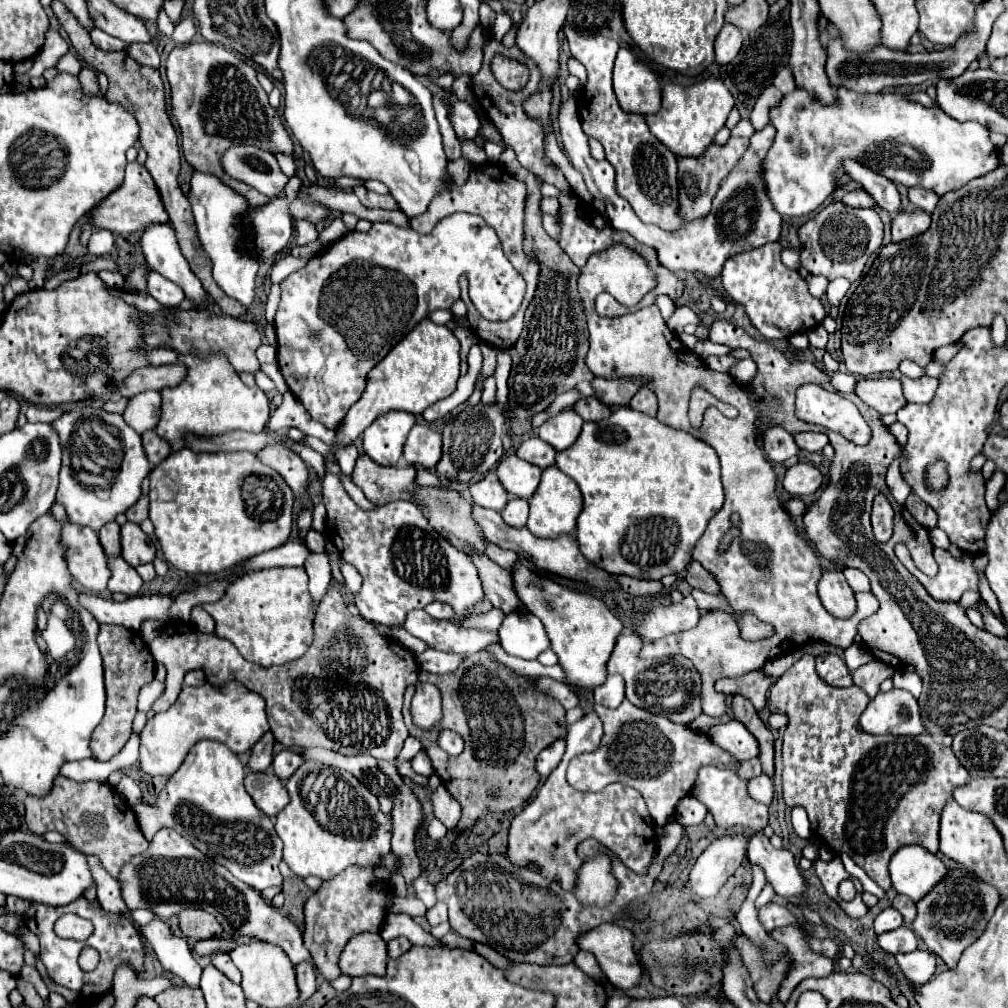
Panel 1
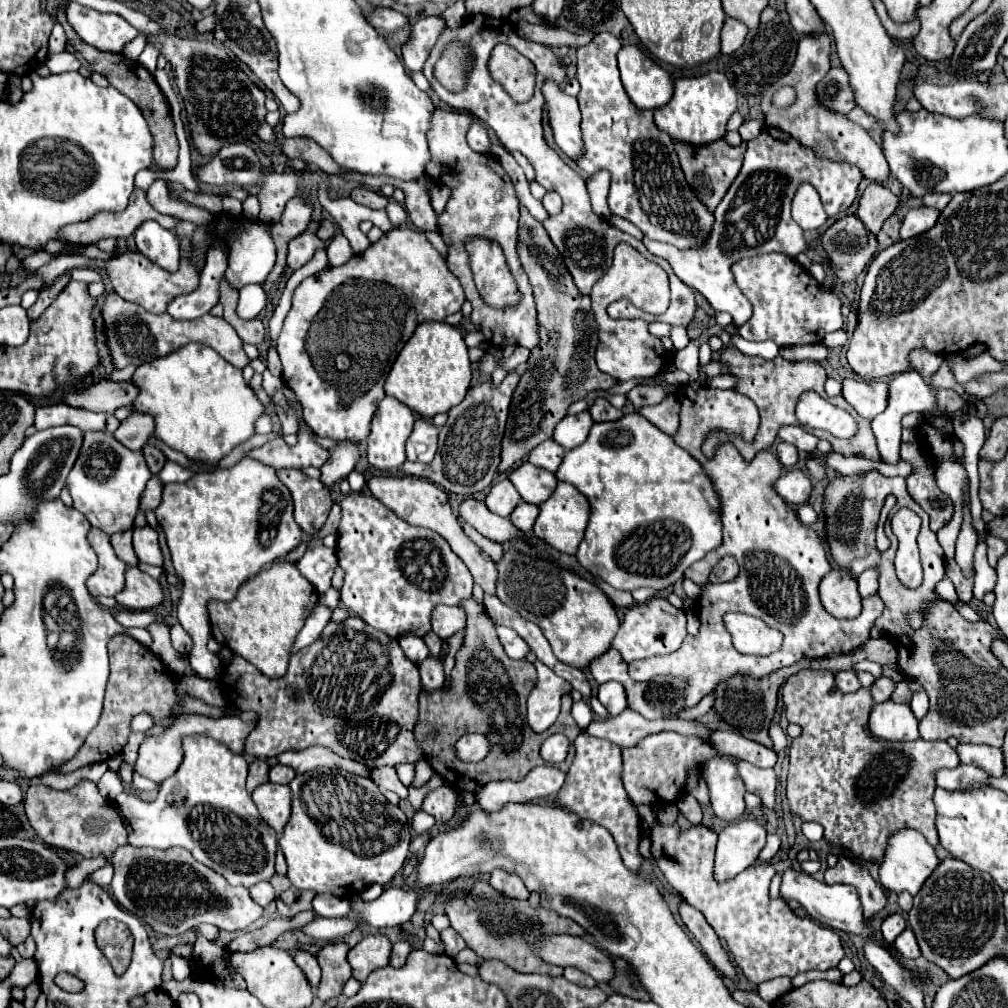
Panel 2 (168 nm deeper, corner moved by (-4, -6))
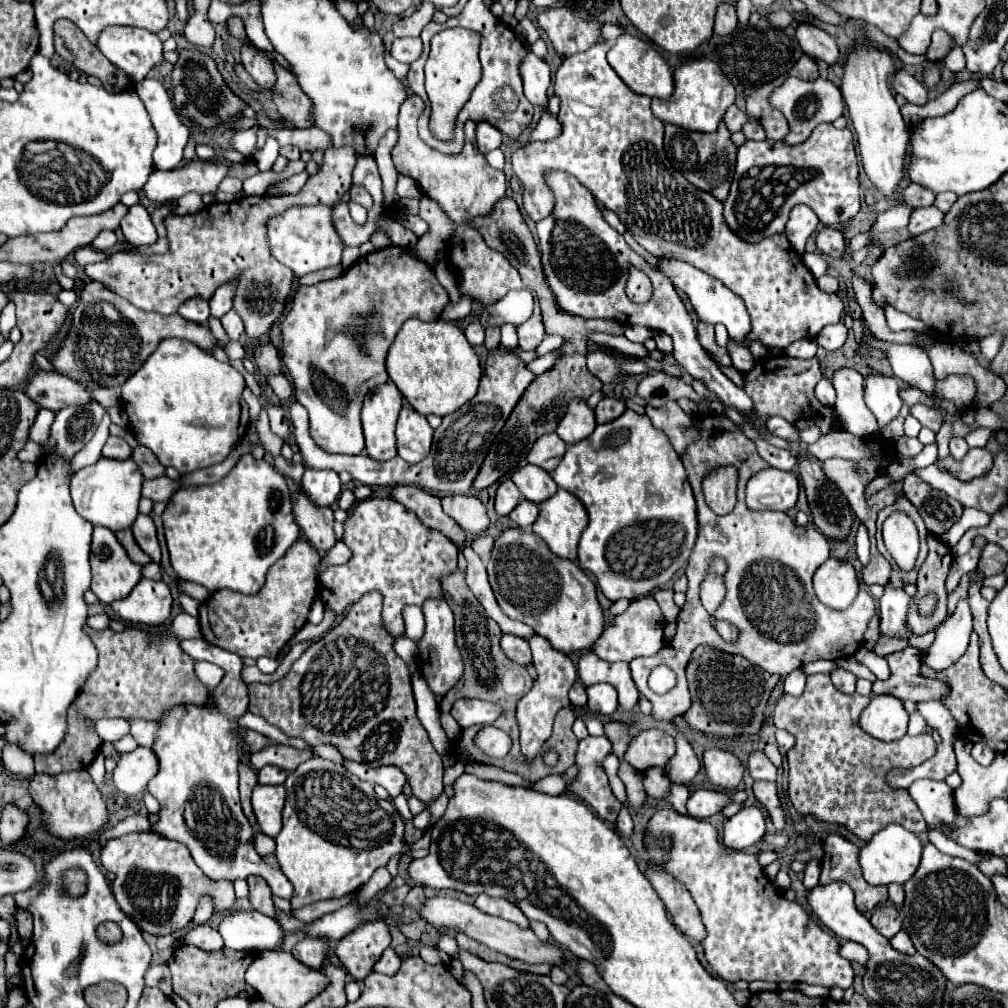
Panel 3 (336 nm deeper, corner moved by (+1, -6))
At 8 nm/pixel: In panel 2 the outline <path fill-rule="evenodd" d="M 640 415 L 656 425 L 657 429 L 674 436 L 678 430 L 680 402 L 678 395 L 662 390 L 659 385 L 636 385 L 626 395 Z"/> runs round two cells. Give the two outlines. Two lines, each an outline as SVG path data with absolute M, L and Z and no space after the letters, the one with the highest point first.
M636 385L627 393L626 399L632 403L636 411L647 405L656 405L663 401L668 395L668 391L662 390L659 385Z
M672 392L668 393L663 401L656 405L647 405L638 410L640 415L656 425L657 429L667 435L674 436L678 430L680 402L678 395L672 397Z

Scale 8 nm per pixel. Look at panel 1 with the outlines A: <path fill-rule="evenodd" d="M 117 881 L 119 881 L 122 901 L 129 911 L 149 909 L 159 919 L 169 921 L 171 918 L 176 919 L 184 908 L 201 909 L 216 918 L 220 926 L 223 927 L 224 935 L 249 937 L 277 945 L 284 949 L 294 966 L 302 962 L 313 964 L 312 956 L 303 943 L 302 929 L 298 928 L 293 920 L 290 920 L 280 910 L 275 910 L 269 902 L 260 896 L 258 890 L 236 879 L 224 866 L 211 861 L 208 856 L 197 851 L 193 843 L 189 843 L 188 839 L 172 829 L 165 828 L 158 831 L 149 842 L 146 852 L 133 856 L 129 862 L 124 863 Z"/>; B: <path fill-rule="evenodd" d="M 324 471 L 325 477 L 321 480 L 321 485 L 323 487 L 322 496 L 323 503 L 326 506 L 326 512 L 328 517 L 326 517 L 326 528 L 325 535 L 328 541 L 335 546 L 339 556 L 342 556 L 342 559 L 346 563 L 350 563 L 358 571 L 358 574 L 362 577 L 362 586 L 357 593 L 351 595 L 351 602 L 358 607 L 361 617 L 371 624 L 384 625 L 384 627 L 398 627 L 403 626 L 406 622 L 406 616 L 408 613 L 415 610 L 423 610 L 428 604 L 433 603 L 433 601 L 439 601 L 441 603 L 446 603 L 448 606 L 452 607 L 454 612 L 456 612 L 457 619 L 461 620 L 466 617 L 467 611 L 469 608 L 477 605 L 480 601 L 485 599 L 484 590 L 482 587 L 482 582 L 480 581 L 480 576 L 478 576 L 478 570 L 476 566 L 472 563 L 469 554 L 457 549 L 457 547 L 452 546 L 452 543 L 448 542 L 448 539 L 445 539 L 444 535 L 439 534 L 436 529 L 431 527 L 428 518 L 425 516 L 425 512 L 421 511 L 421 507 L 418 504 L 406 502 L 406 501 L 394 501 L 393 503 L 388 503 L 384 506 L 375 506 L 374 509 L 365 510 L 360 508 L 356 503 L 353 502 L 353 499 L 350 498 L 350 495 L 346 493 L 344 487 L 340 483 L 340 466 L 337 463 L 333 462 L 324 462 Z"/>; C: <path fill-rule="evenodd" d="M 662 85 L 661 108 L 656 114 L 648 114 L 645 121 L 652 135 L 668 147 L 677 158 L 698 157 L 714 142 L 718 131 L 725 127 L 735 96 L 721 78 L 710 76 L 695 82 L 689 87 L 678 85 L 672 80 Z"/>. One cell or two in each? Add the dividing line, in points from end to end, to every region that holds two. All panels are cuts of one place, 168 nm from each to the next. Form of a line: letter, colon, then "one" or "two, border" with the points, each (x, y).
A: one
B: one
C: one

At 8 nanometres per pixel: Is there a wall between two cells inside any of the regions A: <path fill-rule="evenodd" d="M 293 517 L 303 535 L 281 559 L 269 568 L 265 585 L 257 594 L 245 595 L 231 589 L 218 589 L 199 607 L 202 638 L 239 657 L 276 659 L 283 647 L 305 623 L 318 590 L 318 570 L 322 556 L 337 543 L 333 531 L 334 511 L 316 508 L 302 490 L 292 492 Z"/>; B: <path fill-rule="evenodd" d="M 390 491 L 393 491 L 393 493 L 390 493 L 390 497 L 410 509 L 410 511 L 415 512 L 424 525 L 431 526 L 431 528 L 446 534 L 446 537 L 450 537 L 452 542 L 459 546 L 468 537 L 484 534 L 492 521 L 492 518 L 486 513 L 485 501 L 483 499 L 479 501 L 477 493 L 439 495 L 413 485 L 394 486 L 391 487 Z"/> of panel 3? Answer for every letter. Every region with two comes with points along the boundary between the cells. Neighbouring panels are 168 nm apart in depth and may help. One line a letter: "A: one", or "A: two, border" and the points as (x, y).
A: two, border (302, 538), (305, 538), (323, 554)
B: two, border (441, 495), (439, 500), (442, 510), (467, 537)

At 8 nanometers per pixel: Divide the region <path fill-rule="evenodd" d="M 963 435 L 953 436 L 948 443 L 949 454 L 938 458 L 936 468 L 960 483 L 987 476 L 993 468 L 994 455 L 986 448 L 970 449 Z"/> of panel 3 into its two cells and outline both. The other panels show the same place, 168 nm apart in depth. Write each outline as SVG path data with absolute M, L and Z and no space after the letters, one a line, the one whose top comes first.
M963 435L953 436L948 443L950 455L952 455L955 460L963 460L970 451L969 445L967 444Z
M975 448L970 449L963 460L955 460L950 453L944 458L938 458L936 468L966 484L968 481L990 474L993 462L994 455L986 448Z

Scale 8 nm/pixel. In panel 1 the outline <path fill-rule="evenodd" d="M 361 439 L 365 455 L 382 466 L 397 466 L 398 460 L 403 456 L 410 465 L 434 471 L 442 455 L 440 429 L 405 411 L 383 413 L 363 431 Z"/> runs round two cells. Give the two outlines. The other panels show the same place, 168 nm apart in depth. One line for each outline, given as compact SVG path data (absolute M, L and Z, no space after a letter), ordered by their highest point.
M405 411L383 413L363 431L364 453L382 466L397 466L410 429L418 418Z
M423 419L410 429L404 443L403 457L408 464L434 471L442 455L442 439L440 429Z

